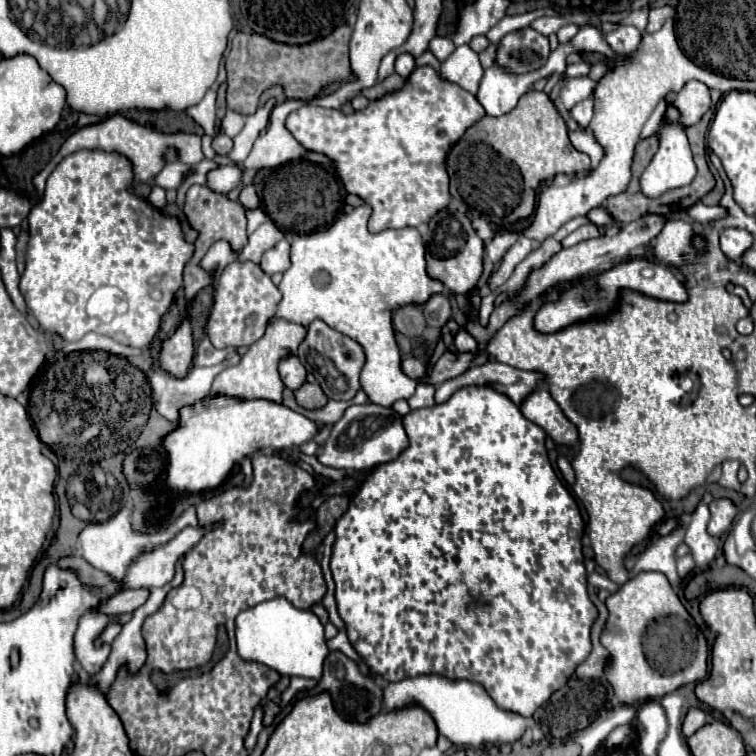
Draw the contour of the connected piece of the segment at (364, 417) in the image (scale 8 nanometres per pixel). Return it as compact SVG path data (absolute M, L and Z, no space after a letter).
M375 403L353 405L345 415L331 427L331 433L317 453L317 461L325 467L337 467L345 471L363 471L373 469L375 465L393 461L407 447L407 435L397 415L391 407L381 407Z

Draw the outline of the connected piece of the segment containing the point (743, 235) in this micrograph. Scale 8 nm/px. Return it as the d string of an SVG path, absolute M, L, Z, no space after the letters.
M723 229L719 243L721 243L721 251L727 255L727 259L739 261L741 255L753 245L753 237L745 229Z

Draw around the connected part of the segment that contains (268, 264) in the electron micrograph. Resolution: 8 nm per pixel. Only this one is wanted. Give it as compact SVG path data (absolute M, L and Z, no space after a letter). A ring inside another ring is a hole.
M281 239L273 249L269 249L263 259L261 259L261 269L267 273L267 275L273 275L273 273L283 273L289 269L291 261L289 261L289 241L287 239Z

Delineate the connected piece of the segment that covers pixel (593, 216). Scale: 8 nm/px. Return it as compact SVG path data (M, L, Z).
M599 207L599 209L593 209L591 213L589 213L589 219L595 223L595 225L607 225L607 223L613 223L613 217L611 217L611 213L607 213L607 209L605 207Z

